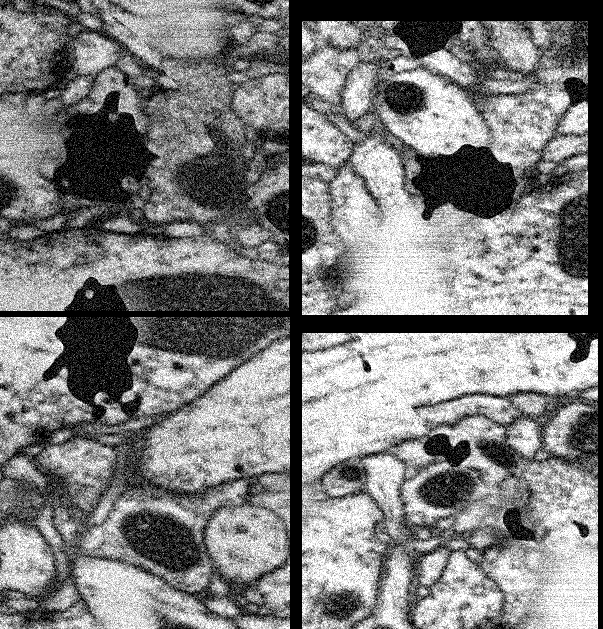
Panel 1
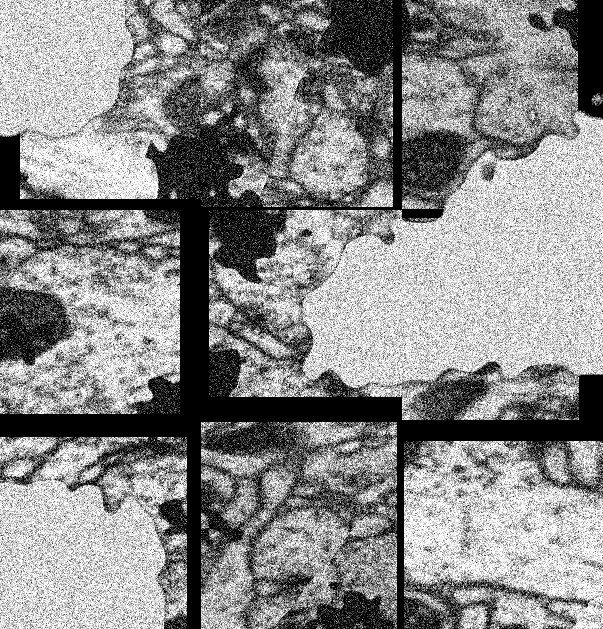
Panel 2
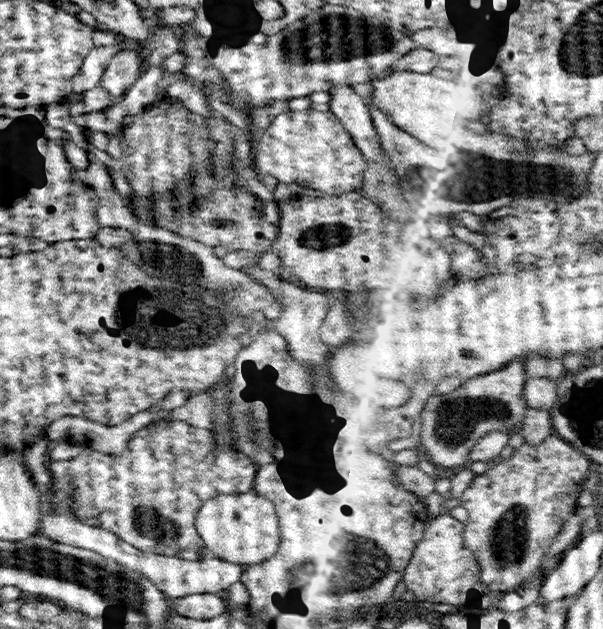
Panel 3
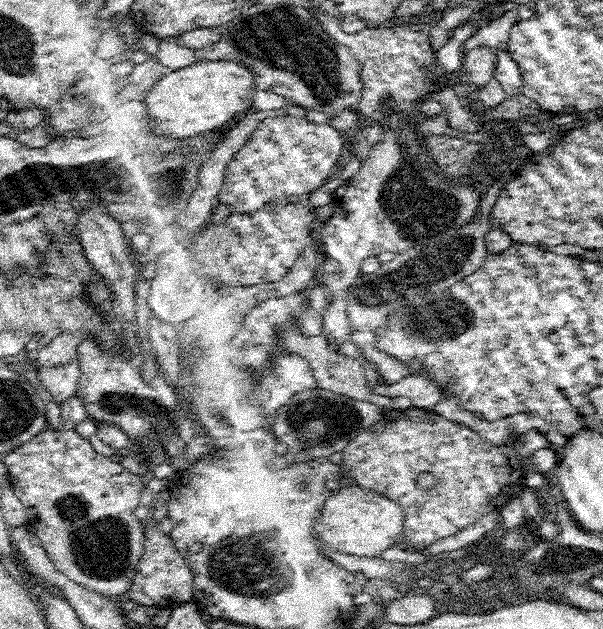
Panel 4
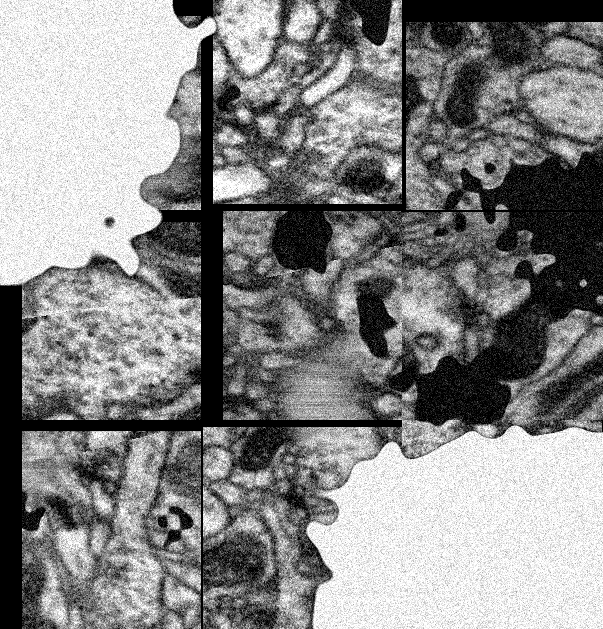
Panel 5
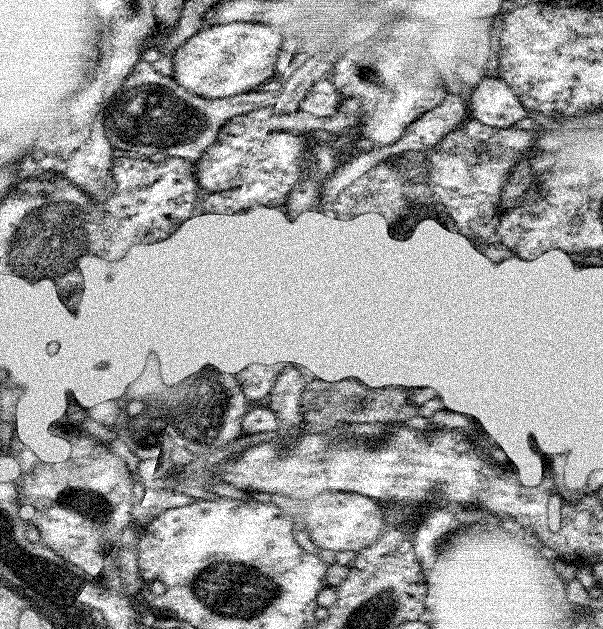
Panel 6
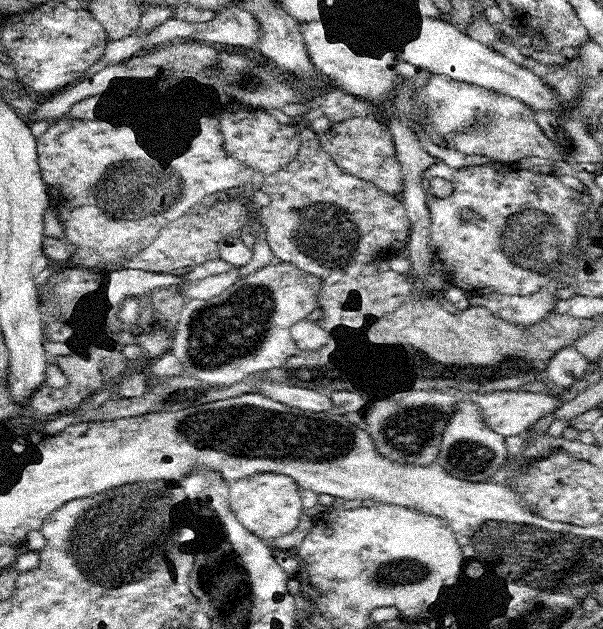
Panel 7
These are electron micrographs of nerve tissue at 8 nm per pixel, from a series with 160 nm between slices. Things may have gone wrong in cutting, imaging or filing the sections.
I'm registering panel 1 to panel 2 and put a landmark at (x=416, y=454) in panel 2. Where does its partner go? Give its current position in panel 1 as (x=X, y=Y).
(x=567, y=258)

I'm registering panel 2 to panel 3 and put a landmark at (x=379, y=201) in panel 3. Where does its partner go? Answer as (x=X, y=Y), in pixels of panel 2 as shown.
(x=227, y=605)

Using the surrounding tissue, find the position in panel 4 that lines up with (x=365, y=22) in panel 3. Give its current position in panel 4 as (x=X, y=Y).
(x=237, y=21)

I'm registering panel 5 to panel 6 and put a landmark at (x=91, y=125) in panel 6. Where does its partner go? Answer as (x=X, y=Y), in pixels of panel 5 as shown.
(x=297, y=568)

